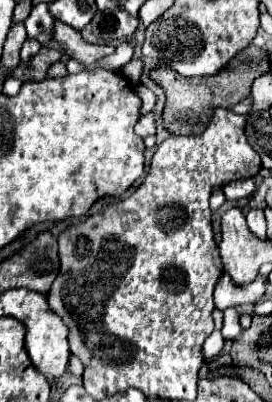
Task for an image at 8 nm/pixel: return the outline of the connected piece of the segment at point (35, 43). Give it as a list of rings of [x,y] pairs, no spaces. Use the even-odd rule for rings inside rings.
[[[27,38],[25,44],[23,44],[23,48],[21,48],[21,60],[23,60],[23,62],[29,62],[31,56],[35,56],[35,54],[39,52],[39,48],[41,48],[39,40],[35,40],[35,38]]]

